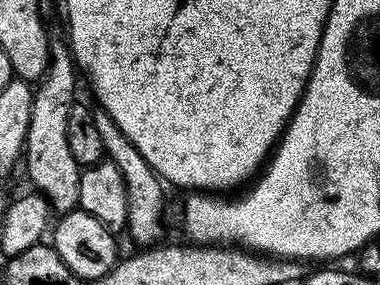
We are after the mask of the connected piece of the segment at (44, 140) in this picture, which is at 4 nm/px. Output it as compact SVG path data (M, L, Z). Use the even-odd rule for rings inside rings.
M57 37L51 39L51 63L43 78L34 88L35 96L29 113L27 140L23 143L22 158L27 159L27 175L36 192L47 199L52 212L66 213L79 206L79 180L81 168L73 161L73 152L69 150L69 109L77 101L75 95L75 75L77 68L68 44Z

